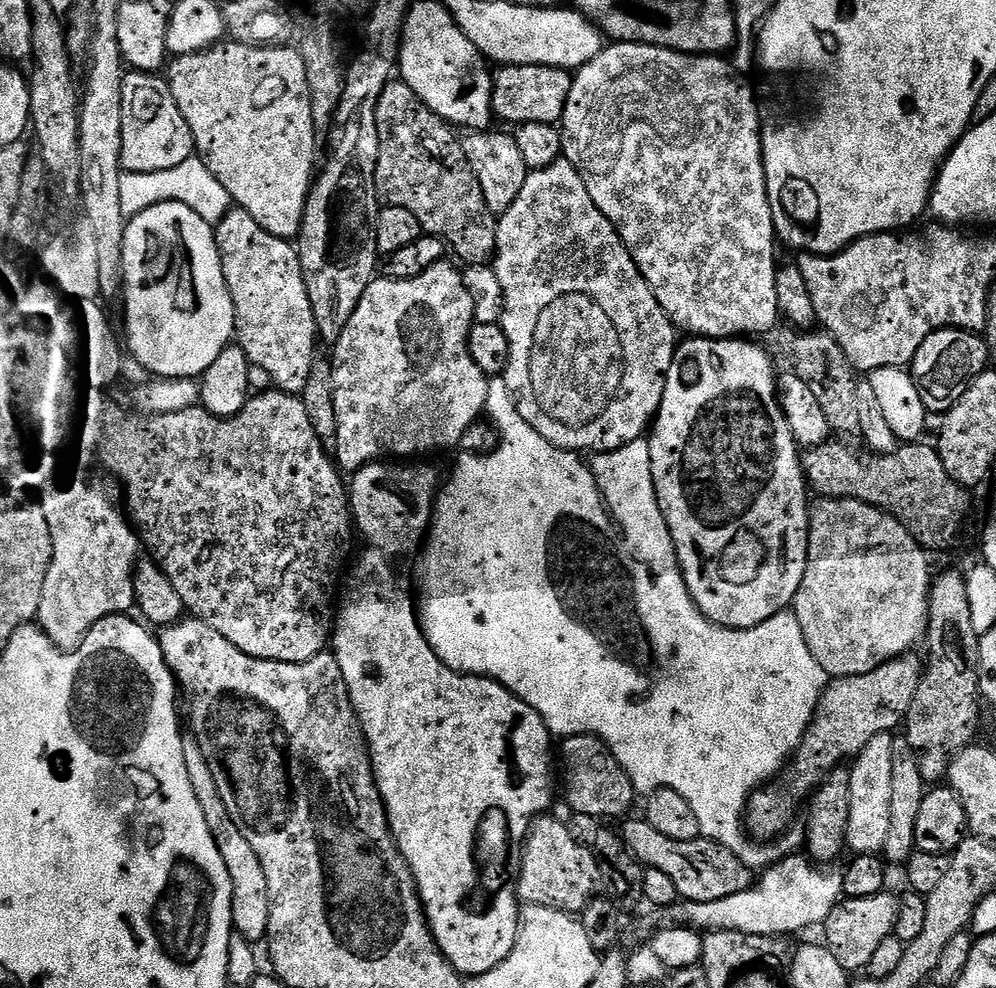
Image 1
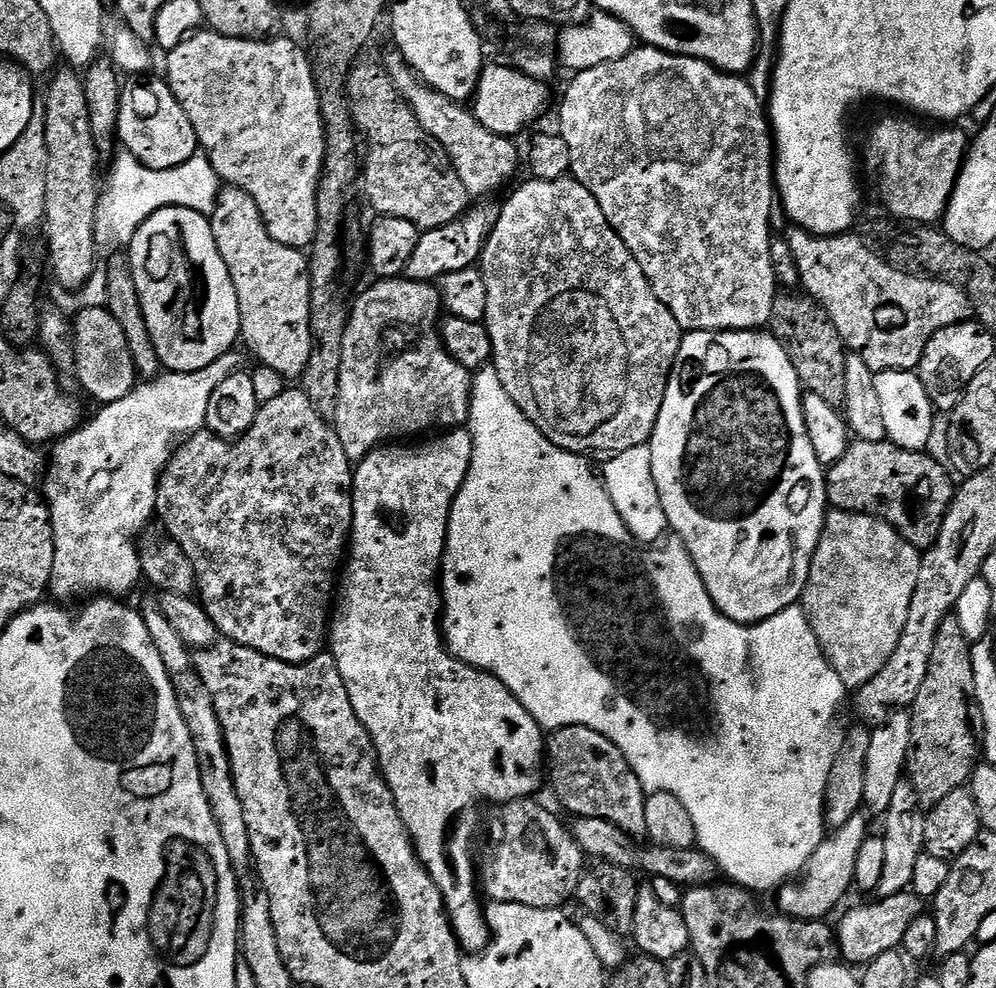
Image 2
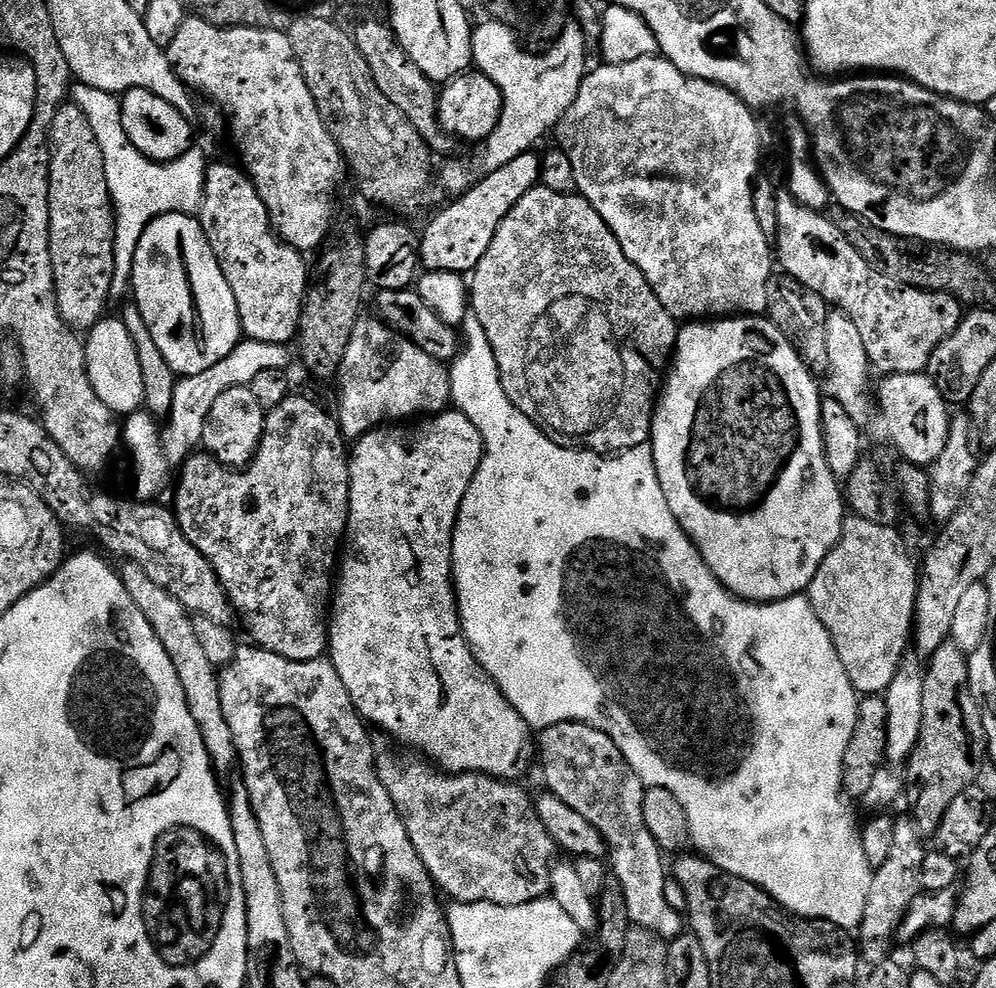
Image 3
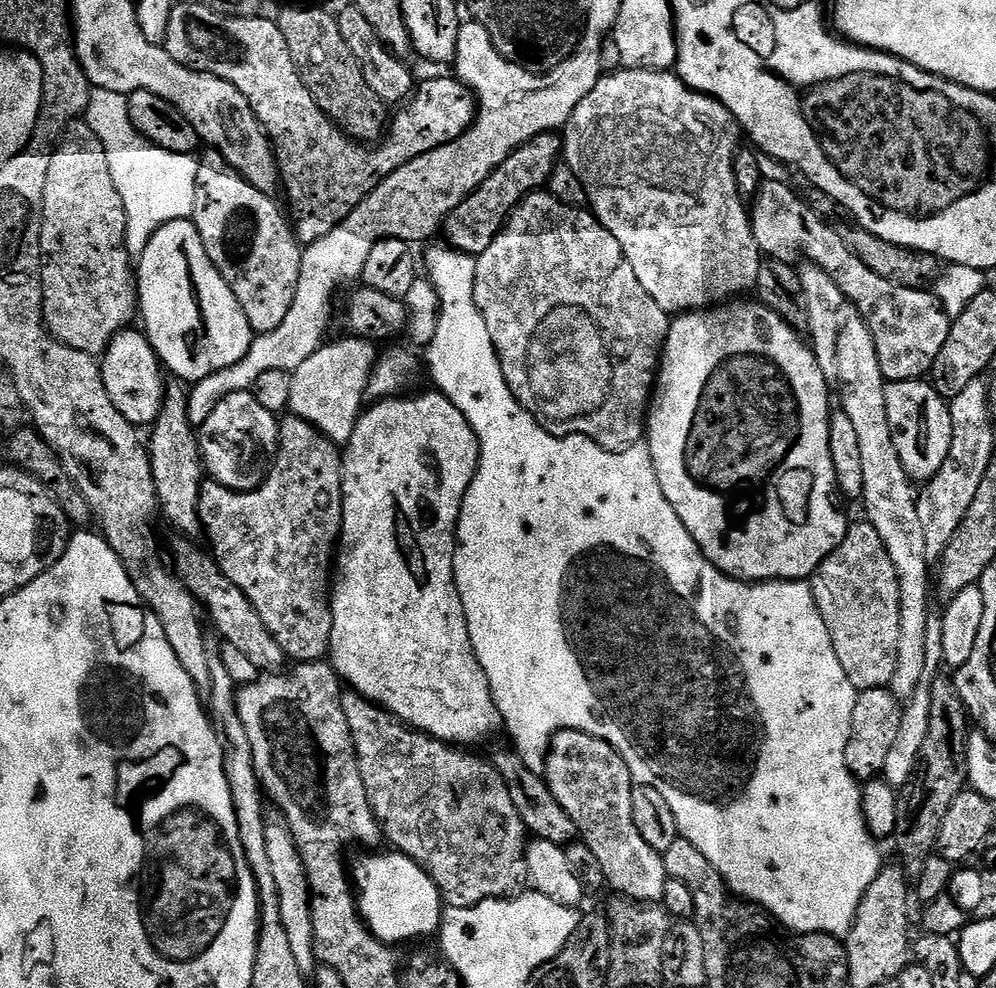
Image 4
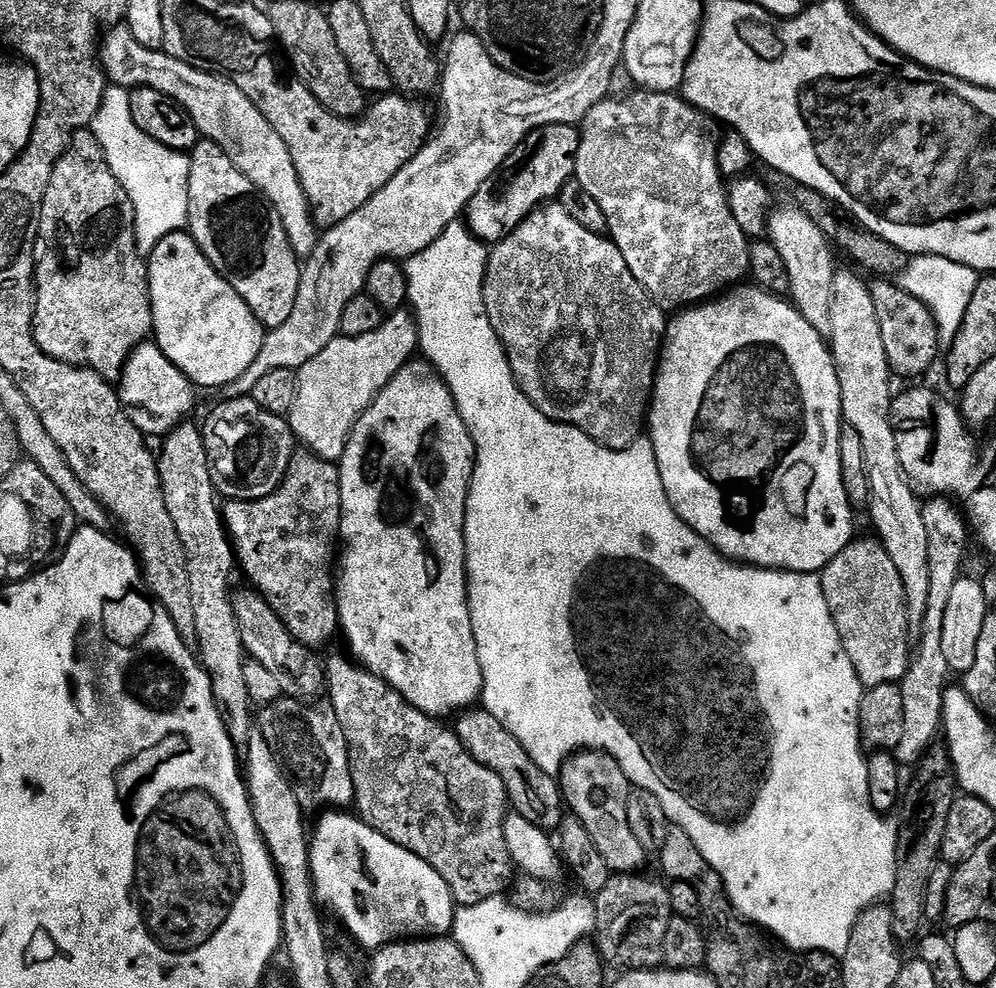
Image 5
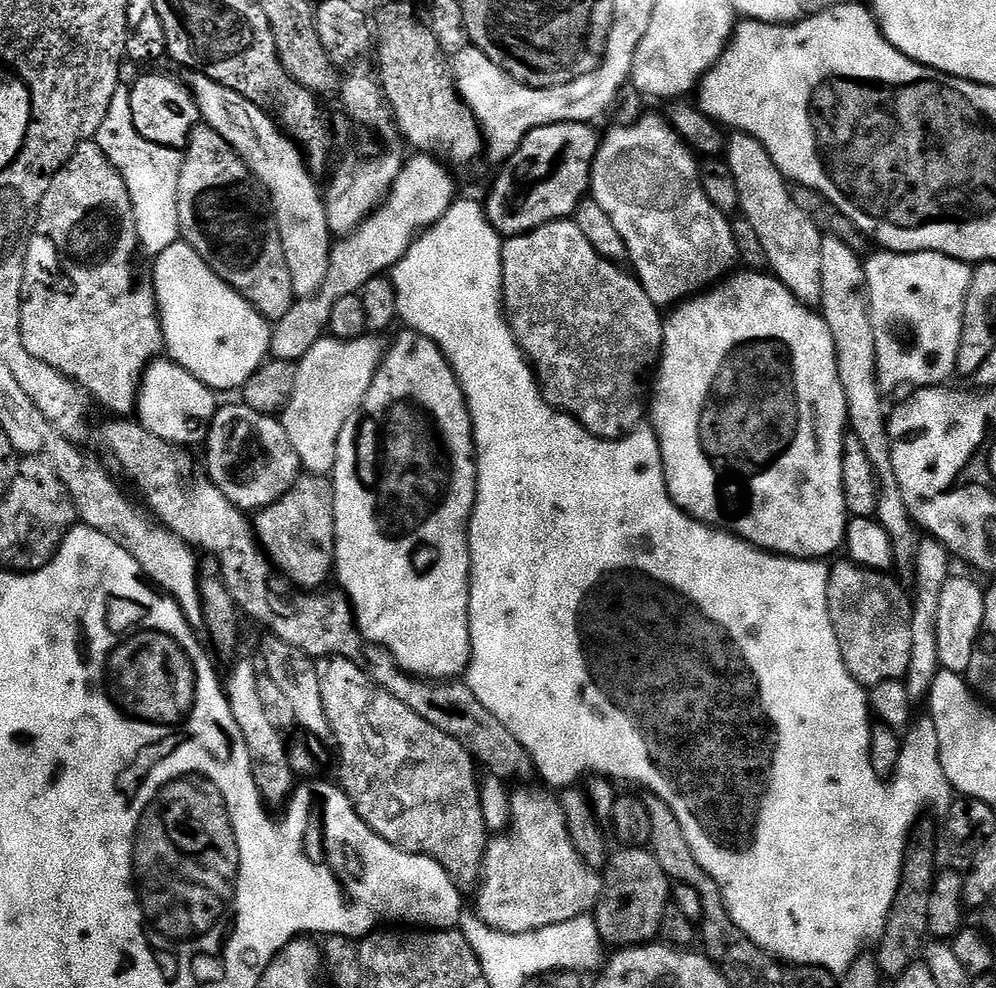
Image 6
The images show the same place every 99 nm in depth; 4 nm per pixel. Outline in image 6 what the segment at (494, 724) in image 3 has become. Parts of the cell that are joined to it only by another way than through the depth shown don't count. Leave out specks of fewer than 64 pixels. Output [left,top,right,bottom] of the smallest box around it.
[330,330,476,682]

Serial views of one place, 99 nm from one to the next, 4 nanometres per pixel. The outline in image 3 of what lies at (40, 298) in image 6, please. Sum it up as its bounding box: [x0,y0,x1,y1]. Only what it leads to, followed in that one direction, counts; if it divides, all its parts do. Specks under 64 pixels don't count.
[48,102,116,330]

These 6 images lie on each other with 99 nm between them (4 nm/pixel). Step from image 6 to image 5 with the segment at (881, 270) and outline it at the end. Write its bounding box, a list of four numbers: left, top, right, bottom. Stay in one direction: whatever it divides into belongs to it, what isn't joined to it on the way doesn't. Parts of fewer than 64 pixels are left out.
[898,256,980,346]

